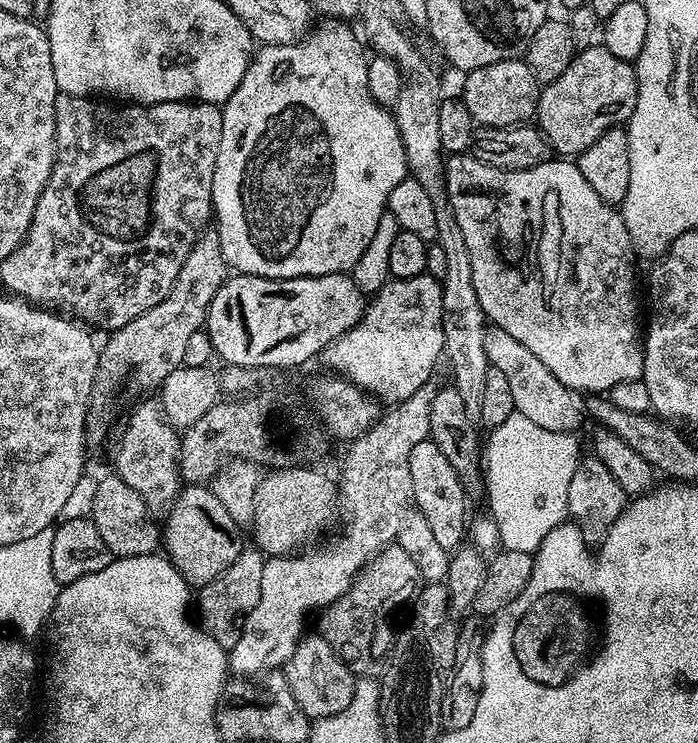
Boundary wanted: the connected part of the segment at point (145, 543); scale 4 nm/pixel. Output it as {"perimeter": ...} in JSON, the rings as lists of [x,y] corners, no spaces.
{"perimeter":[[[115,474],[99,477],[94,490],[94,506],[92,507],[91,520],[98,526],[98,534],[102,534],[102,542],[111,550],[113,557],[122,556],[150,556],[161,547],[162,532],[154,521],[153,513],[148,511],[146,502],[133,490],[126,486],[122,478]]]}

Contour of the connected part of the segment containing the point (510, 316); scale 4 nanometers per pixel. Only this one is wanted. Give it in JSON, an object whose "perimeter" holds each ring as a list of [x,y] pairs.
{"perimeter":[[[452,154],[447,157],[444,178],[446,202],[452,207],[454,218],[466,242],[466,250],[470,254],[470,270],[474,270],[474,290],[478,290],[478,302],[482,302],[485,317],[495,327],[506,330],[506,334],[511,334],[518,342],[522,342],[522,346],[526,346],[526,350],[535,354],[542,361],[542,366],[546,366],[546,370],[550,370],[550,374],[558,378],[558,382],[562,382],[577,394],[608,394],[611,388],[620,382],[641,379],[644,375],[642,308],[641,305],[640,308],[636,305],[632,239],[624,225],[623,215],[604,204],[602,198],[598,198],[598,193],[592,189],[590,182],[582,178],[579,163],[568,158],[549,158],[545,164],[507,172],[505,168],[483,164],[472,154]]]}

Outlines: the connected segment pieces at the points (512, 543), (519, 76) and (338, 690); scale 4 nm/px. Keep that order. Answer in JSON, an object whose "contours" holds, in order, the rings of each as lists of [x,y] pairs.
{"contours":[[[[515,410],[487,435],[482,480],[488,483],[487,511],[498,526],[500,543],[509,552],[535,553],[546,534],[568,516],[570,478],[582,459],[580,444],[573,433],[542,430]]],[[[503,60],[490,66],[478,67],[465,75],[460,98],[467,106],[473,121],[481,127],[515,127],[529,121],[536,112],[540,85],[527,61]]],[[[319,634],[305,635],[282,671],[298,706],[310,718],[338,714],[346,710],[346,706],[350,706],[350,698],[354,698],[356,680],[352,669]]]]}

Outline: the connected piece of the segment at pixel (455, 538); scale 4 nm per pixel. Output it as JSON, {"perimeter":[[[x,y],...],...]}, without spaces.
{"perimeter":[[[430,438],[418,442],[418,446],[410,450],[410,482],[415,511],[425,516],[438,546],[449,550],[461,547],[466,540],[466,517],[469,515],[468,508],[464,505],[466,486],[450,466],[446,454],[442,454],[442,450],[438,450]]]}

